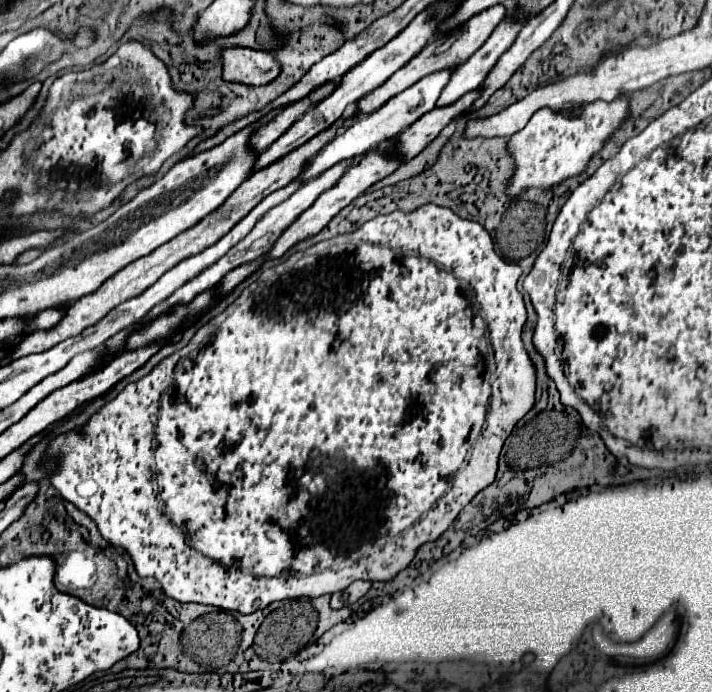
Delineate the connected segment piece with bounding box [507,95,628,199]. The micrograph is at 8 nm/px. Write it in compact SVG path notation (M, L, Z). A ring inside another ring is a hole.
M618 95L612 103L594 101L584 109L578 109L578 115L552 113L550 109L536 111L528 125L510 137L508 149L514 157L516 171L510 179L507 195L514 199L530 188L548 190L556 186L556 183L578 175L588 165L590 157L602 149L604 141L626 119L626 111L628 95Z

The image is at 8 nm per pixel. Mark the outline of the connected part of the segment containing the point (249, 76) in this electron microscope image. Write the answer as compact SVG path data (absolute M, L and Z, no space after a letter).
M232 47L222 51L224 81L240 81L244 85L266 85L278 77L282 65L264 51Z

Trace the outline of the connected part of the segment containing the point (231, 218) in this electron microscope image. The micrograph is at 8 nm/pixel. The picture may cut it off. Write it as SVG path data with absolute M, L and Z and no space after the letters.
M342 121L334 123L330 129L322 131L320 135L312 137L306 145L294 149L294 151L290 153L290 157L282 157L282 159L278 159L274 165L270 165L268 169L256 171L256 173L254 173L252 177L248 177L248 179L246 179L246 181L244 181L244 183L242 183L242 185L240 185L240 187L238 187L214 213L210 213L210 217L204 217L198 225L186 229L186 233L180 233L178 237L174 237L174 239L170 239L168 243L160 245L160 247L158 247L156 251L152 251L150 255L140 257L140 259L136 259L134 263L126 265L122 271L118 271L118 273L112 275L108 281L104 281L104 283L100 285L100 289L96 289L94 293L90 293L90 295L80 297L78 301L74 301L74 303L68 307L68 311L64 313L62 321L60 321L54 329L46 329L46 331L42 331L42 333L30 333L30 337L22 337L22 341L18 341L18 345L14 347L14 353L10 353L10 357L6 357L6 361L2 361L2 365L8 365L10 361L20 359L20 357L30 355L30 353L48 351L50 347L58 345L60 341L70 339L70 337L74 337L74 335L80 335L86 327L98 323L98 321L100 321L106 313L110 313L116 305L120 305L120 303L124 303L126 299L132 299L132 297L136 297L138 293L146 291L150 285L154 285L154 283L156 283L168 269L172 269L176 263L180 263L182 259L186 259L186 257L190 257L190 255L196 255L196 253L204 251L206 247L214 245L214 243L216 243L220 237L224 237L246 213L250 213L250 211L254 209L254 205L258 205L258 201L262 201L268 193L274 193L276 189L282 189L282 185L288 185L290 181L294 181L294 179L298 177L298 173L302 171L304 163L306 163L310 157L314 157L314 153L318 153L318 151L324 147L324 143L328 143L330 139L334 139L338 127L342 127Z

